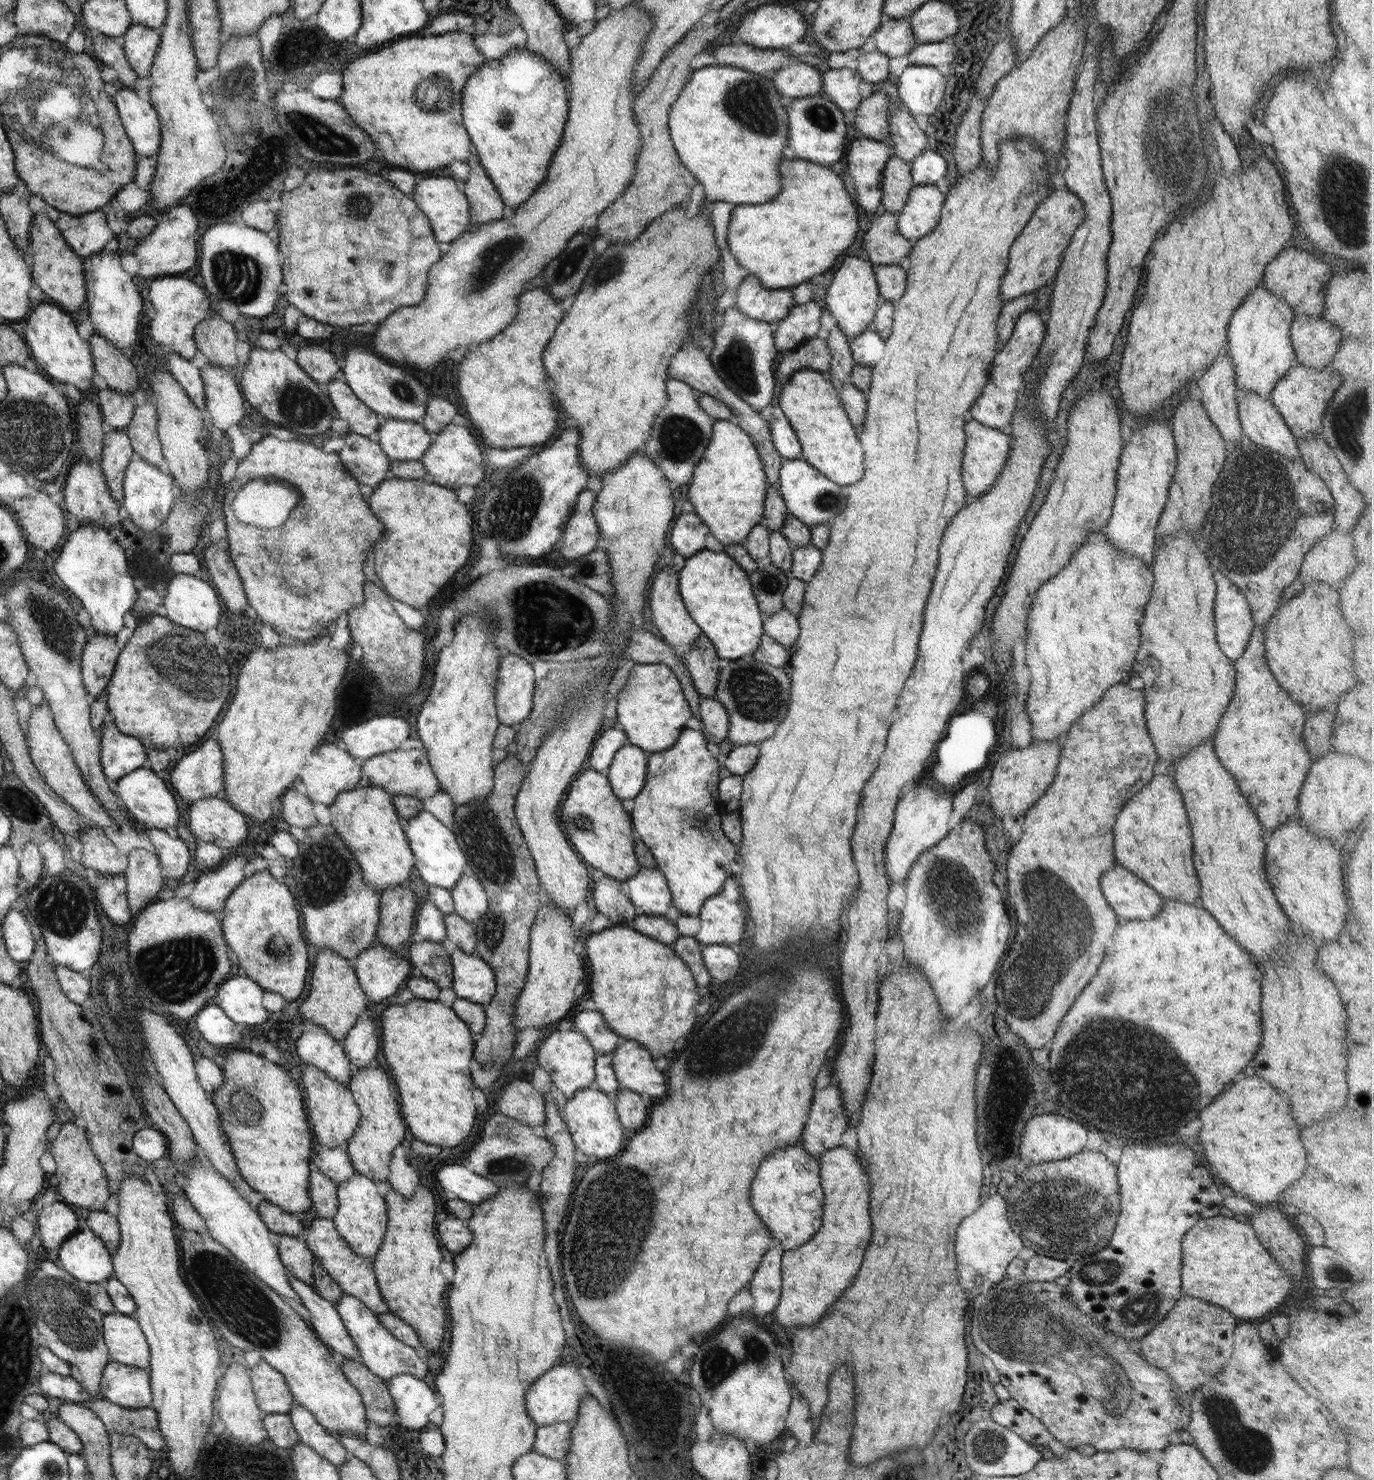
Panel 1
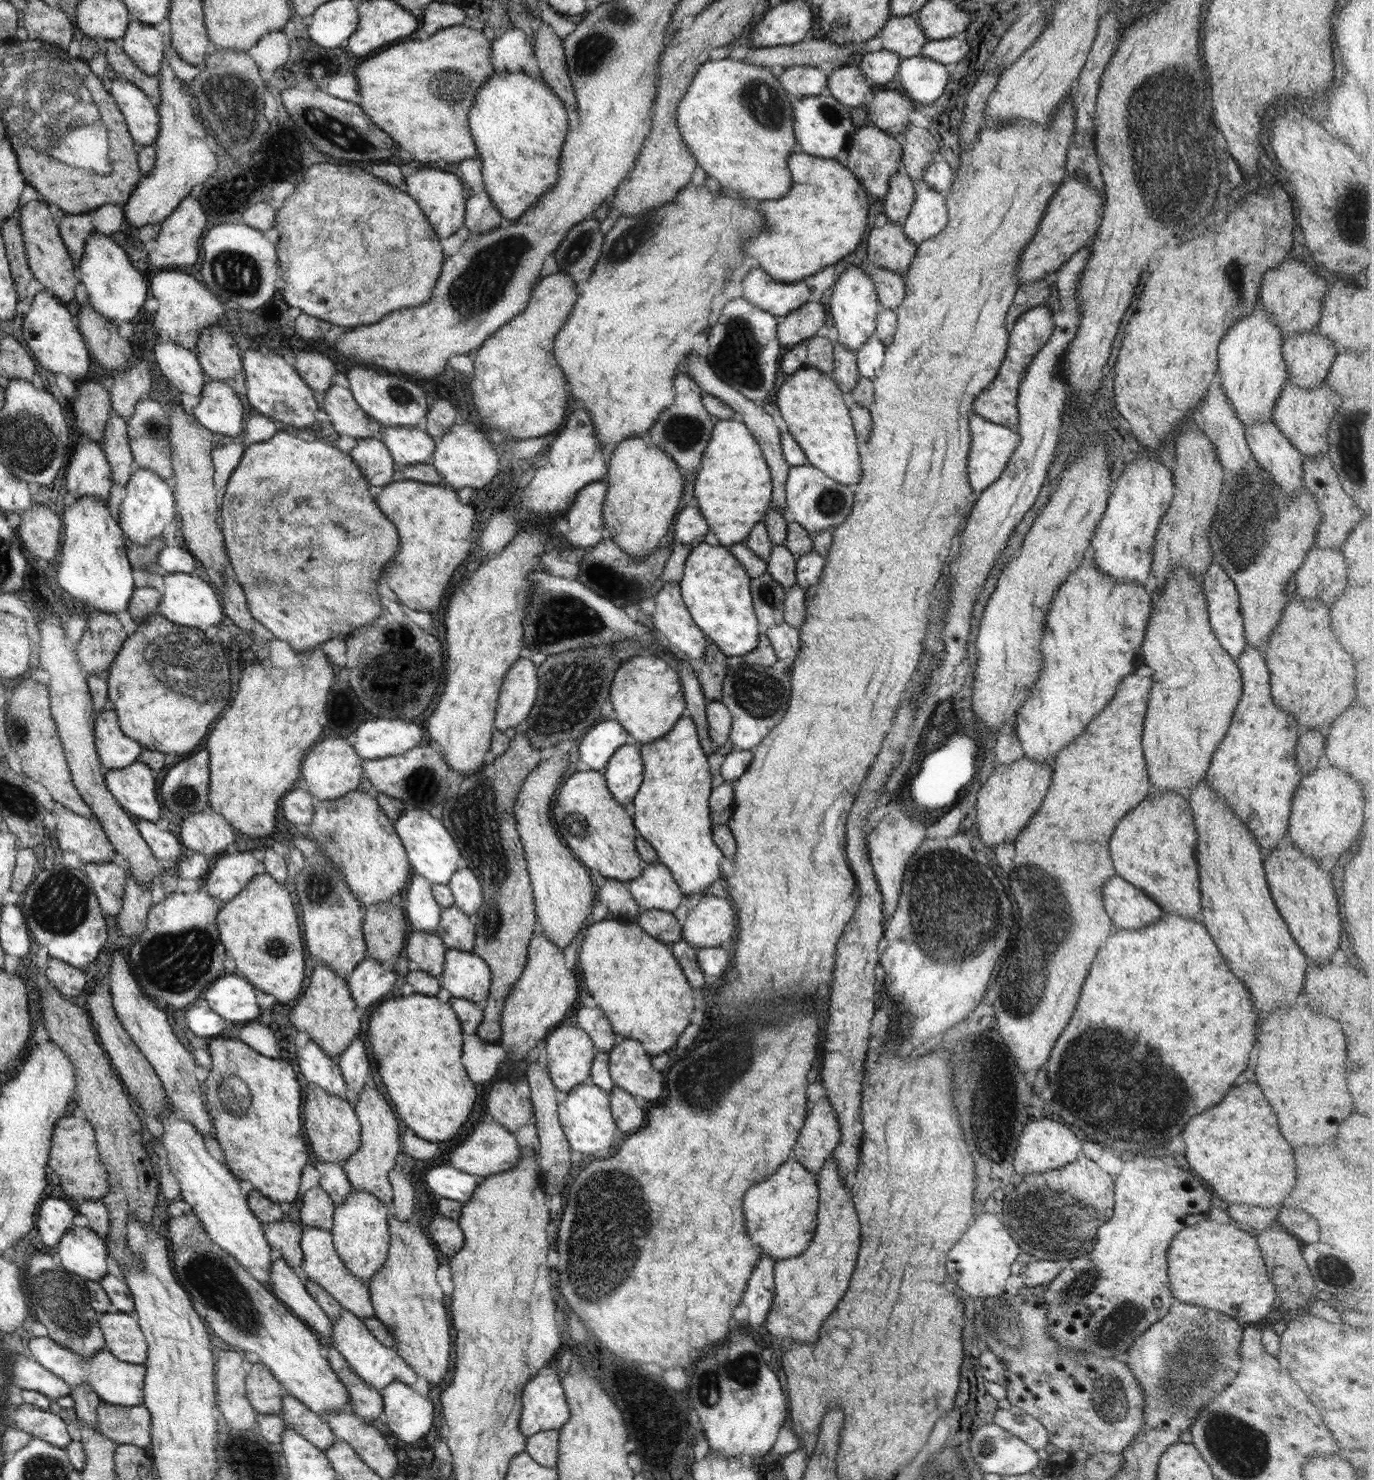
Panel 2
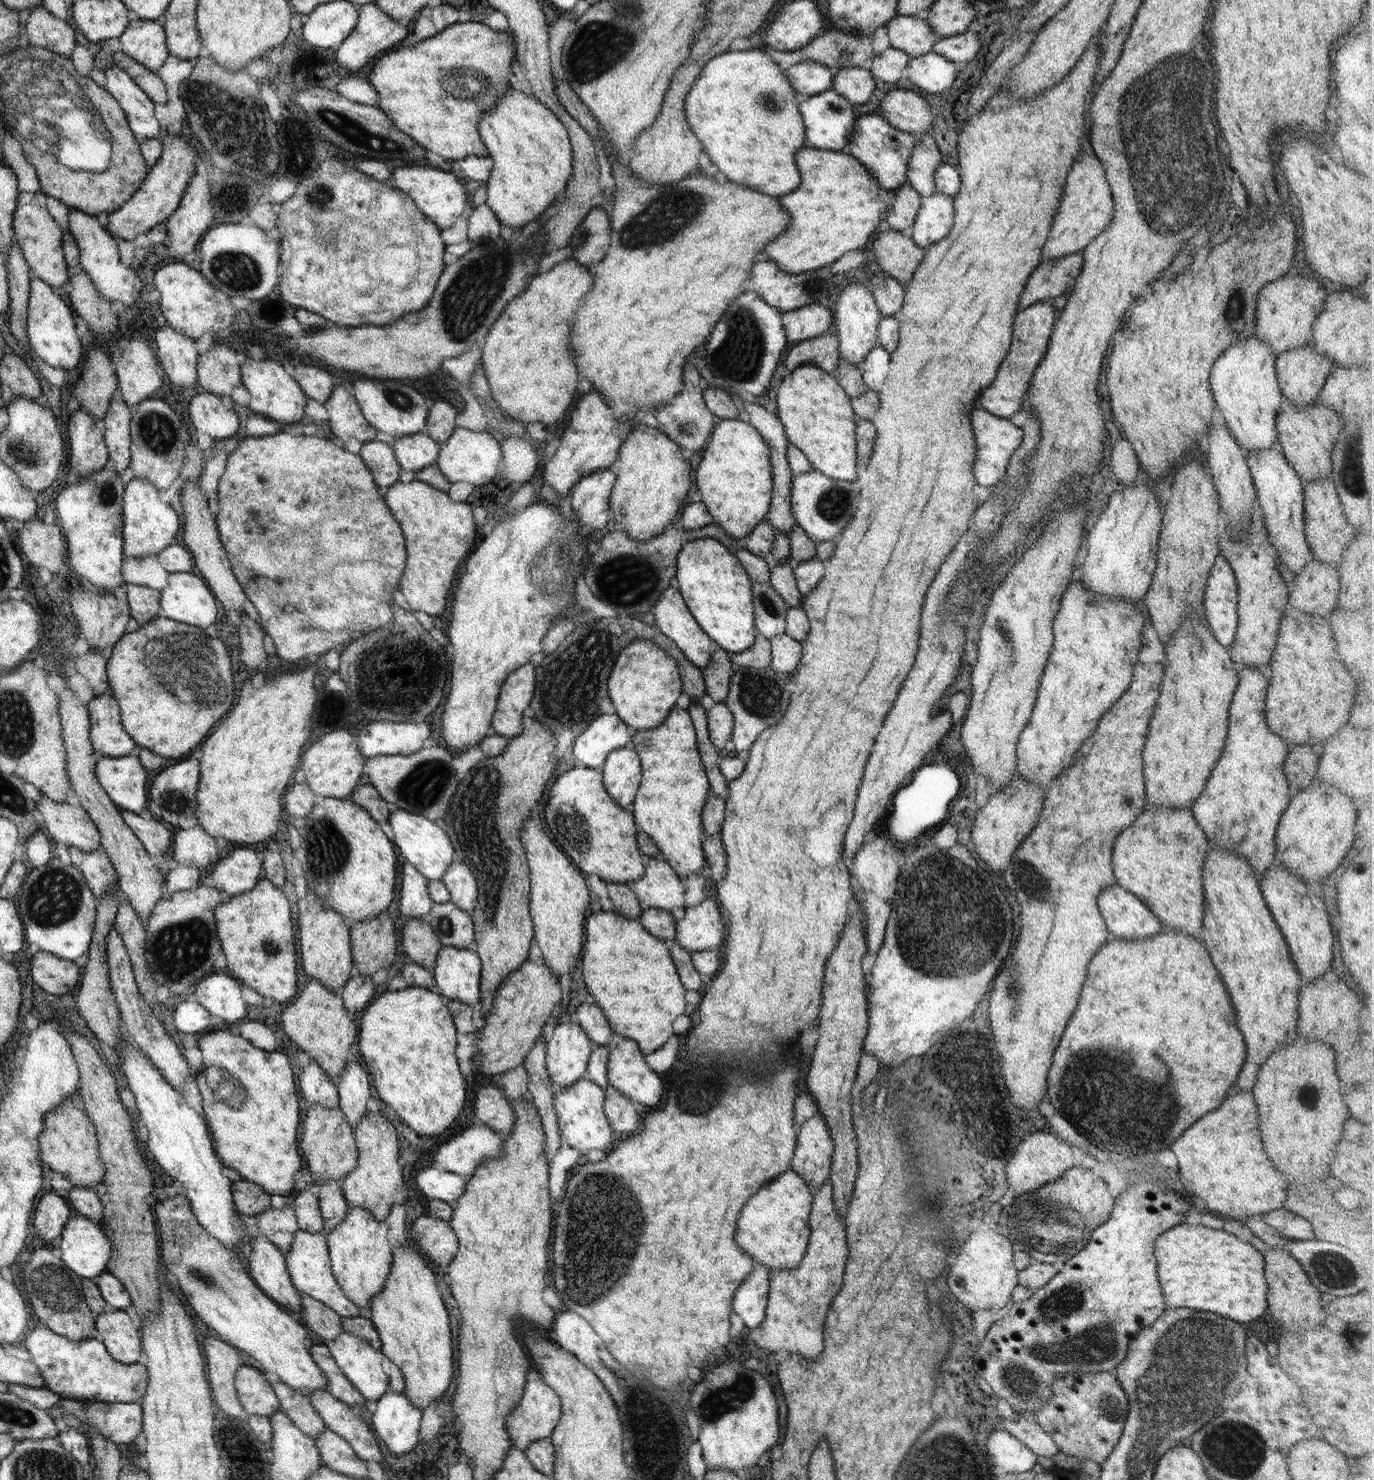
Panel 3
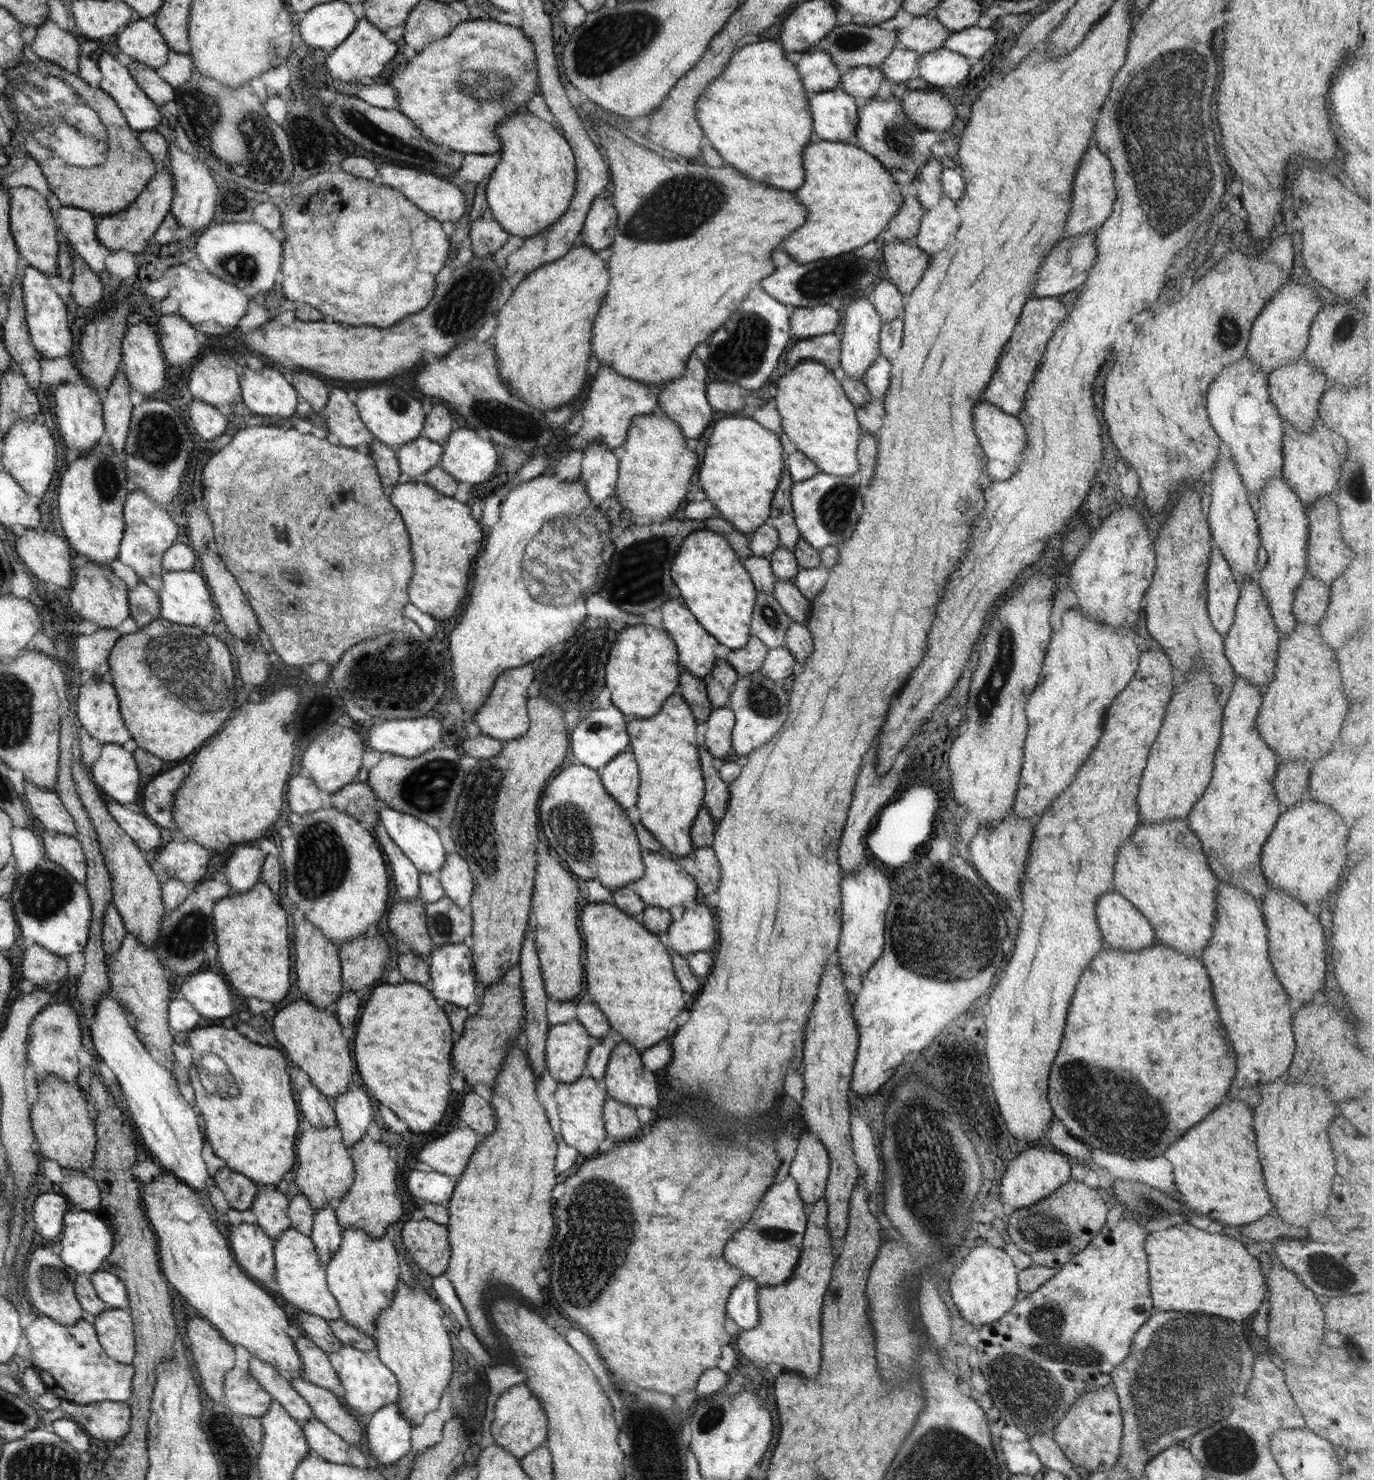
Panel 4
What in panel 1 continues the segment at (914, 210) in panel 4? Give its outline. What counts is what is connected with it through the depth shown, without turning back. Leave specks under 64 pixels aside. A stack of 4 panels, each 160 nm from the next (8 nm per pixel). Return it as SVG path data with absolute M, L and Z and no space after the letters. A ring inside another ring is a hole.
M895 154L890 156L882 173L881 210L897 214L906 206L910 190L916 186L910 168L910 163Z

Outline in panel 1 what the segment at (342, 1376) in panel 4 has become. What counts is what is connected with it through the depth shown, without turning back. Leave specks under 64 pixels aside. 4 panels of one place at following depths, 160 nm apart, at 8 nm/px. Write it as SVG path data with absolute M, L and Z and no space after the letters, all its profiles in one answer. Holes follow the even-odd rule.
M344 1294L333 1305L339 1311L348 1334L358 1347L361 1363L367 1366L376 1376L388 1381L400 1374L409 1374L416 1378L423 1378L428 1374L428 1365L424 1356L415 1348L396 1340L379 1321L379 1315L374 1314L363 1302L349 1294Z

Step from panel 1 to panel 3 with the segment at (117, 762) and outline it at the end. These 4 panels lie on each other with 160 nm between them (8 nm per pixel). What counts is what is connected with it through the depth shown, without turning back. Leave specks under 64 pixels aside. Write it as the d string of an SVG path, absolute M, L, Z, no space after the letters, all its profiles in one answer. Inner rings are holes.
M109 692L96 695L88 704L91 711L90 737L95 749L109 757L128 756L136 746L122 728L122 714Z

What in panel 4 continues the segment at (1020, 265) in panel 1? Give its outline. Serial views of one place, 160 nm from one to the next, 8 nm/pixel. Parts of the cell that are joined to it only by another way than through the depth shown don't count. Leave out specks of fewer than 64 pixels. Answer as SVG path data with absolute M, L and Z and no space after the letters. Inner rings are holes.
M1096 146L1088 148L1088 152L1080 162L1080 168L1076 170L1074 188L1072 188L1072 210L1066 222L1066 232L1040 267L1040 274L1036 280L1038 286L1032 291L1031 298L1058 298L1060 295L1082 289L1098 254L1095 243L1097 233L1104 222L1109 220L1116 198L1112 162L1109 162L1104 151Z

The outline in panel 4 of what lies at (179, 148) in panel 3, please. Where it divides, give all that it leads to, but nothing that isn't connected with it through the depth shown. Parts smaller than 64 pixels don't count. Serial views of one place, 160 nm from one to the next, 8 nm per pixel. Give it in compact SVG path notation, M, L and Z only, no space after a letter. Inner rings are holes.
M170 168L160 169L160 173L156 174L151 182L148 182L147 189L126 210L97 218L98 228L96 228L95 234L98 236L99 242L112 252L127 250L136 255L143 253L148 246L148 240L155 237L159 227L163 225L164 217L171 212L171 203L175 200L175 196L176 188L175 180L172 179L172 170Z

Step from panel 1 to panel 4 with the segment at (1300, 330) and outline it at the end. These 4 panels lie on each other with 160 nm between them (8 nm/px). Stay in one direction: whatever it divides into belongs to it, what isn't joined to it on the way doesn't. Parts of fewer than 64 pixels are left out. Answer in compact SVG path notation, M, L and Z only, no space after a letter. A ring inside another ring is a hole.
M1302 356L1296 364L1287 364L1277 368L1268 376L1268 392L1270 400L1283 418L1283 422L1288 422L1298 432L1311 432L1311 428L1315 425L1315 420L1319 418L1319 404L1322 395L1328 388L1327 376L1323 371L1312 365Z

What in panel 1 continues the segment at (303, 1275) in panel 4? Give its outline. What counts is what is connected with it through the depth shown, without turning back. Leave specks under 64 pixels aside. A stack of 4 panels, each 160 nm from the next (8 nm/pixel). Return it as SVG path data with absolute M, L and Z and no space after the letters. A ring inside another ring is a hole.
M315 1218L308 1227L308 1235L304 1239L307 1245L310 1247L311 1251L315 1254L316 1264L320 1263L322 1268L328 1272L330 1278L336 1281L336 1284L340 1286L343 1290L343 1294L349 1294L354 1298L363 1302L374 1314L388 1313L387 1302L383 1299L382 1291L379 1289L378 1279L375 1275L375 1264L374 1257L370 1256L360 1256L356 1254L354 1250L348 1246L348 1243L343 1239L342 1235L339 1233L335 1227L335 1222L330 1218Z

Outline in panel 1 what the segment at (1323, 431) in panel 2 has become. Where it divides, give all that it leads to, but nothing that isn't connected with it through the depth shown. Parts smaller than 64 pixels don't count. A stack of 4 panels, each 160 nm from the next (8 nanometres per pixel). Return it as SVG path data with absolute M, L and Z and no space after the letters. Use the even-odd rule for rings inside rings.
M1294 364L1292 368L1276 383L1272 389L1272 404L1284 417L1292 434L1301 438L1312 438L1320 434L1324 413L1327 411L1331 398L1343 385L1344 378L1334 372L1331 366L1324 368L1308 368L1300 364Z

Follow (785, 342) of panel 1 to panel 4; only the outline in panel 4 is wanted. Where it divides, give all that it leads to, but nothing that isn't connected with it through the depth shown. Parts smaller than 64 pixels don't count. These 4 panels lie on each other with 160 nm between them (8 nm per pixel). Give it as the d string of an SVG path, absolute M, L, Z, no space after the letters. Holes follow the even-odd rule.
M828 305L812 308L795 307L789 321L797 339L809 339L821 334L833 333L842 324L842 313Z

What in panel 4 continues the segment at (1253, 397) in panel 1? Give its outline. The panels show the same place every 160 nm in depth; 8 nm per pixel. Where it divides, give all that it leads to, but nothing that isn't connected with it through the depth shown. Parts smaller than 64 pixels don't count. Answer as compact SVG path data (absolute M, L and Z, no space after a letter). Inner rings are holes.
M1281 476L1271 478L1256 497L1253 505L1260 524L1261 546L1268 553L1268 561L1260 571L1257 584L1260 585L1268 608L1272 613L1277 630L1282 638L1292 634L1296 628L1297 620L1292 612L1295 590L1304 580L1307 569L1307 540L1309 535L1309 520L1306 507L1299 501L1297 494L1286 484Z

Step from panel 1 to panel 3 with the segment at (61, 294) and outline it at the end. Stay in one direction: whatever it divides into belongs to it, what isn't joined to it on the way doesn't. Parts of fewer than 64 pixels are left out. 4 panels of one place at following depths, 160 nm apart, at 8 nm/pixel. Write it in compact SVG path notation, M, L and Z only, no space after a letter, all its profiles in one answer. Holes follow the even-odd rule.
M20 193L18 208L15 210L15 242L20 245L22 254L30 264L35 276L44 279L52 286L60 287L68 282L68 265L63 253L63 235L66 231L50 216L46 202L48 195L43 193Z

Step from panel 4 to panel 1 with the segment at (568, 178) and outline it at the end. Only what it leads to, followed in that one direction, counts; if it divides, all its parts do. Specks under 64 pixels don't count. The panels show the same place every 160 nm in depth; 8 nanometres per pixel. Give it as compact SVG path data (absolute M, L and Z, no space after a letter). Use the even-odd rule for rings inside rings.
M521 46L502 58L486 60L467 80L463 124L480 158L464 182L474 226L502 219L506 204L519 208L544 183L569 113L563 79L539 54Z

